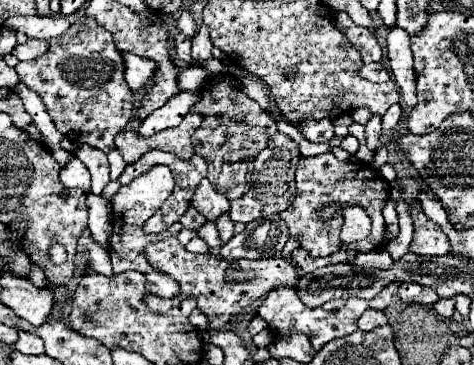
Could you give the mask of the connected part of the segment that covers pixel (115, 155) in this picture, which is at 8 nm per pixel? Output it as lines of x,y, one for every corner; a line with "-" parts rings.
118,149
110,151
110,153
108,153
108,161
110,161
110,169
112,169
112,171
110,171
110,177
112,177
112,179
118,179
118,177
122,175
124,167
126,167
120,151
118,151

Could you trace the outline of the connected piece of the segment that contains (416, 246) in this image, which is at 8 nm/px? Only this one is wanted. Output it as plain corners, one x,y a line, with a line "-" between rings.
414,203
410,209
410,215
414,219
414,237
410,243
410,251
422,257
434,257
434,255
448,255
450,243
448,237
442,233
442,229
426,217
420,203

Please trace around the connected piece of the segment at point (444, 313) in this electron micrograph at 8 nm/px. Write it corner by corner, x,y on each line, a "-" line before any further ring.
440,299
440,301
436,301
434,303
434,311
440,317
444,317
444,319
452,317
452,313
454,313
454,299

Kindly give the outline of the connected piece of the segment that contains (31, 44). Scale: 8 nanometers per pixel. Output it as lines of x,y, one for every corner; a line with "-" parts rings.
28,39
26,43
18,43
10,53
20,61
28,61
44,55
48,51
48,41
42,39

